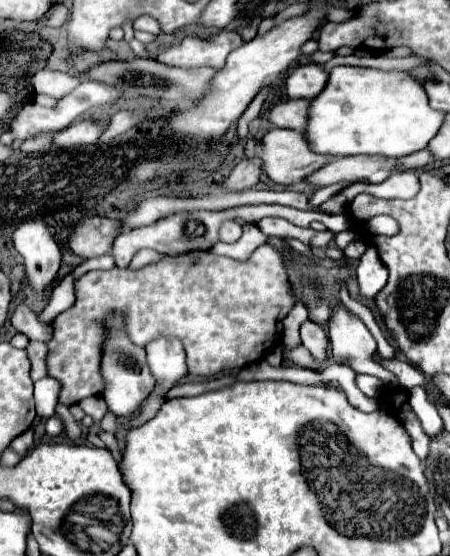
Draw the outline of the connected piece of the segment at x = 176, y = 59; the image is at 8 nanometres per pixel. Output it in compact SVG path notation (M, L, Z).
M221 30L219 34L207 40L197 36L187 36L179 46L171 46L157 60L181 68L197 68L197 66L223 68L229 52L241 44L243 44L241 36L237 32L227 32L227 30Z

